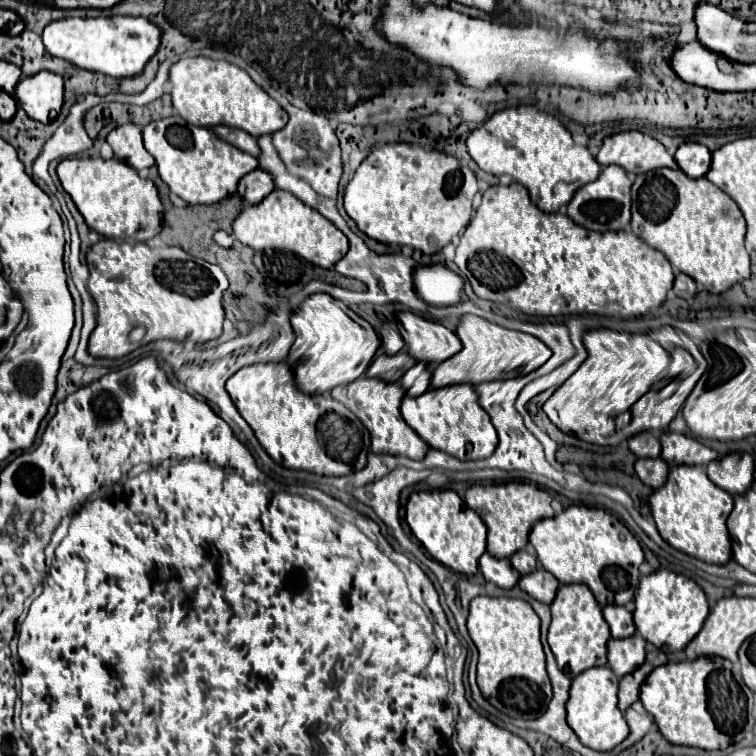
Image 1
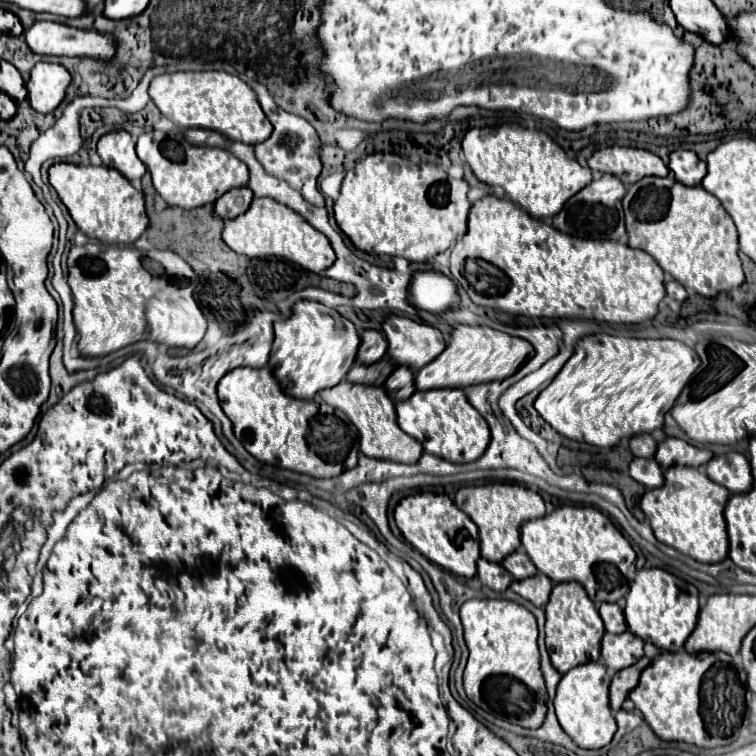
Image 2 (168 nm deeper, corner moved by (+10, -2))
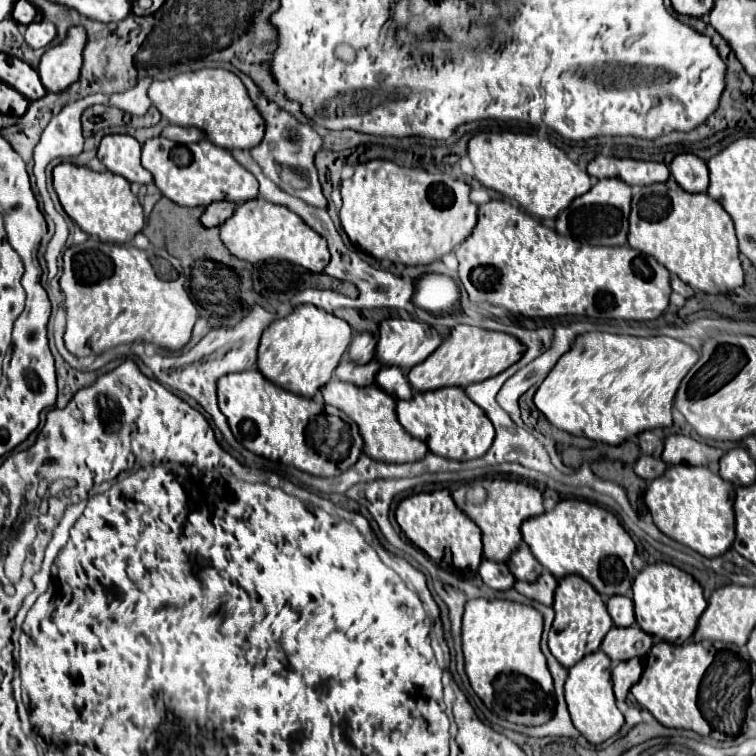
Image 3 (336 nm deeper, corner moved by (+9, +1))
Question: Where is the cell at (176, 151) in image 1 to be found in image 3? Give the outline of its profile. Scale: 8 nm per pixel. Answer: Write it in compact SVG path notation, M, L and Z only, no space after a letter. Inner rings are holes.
M159 136L159 138L147 140L143 144L143 154L141 154L143 168L153 174L153 180L155 180L157 188L163 192L163 196L173 200L175 204L209 206L219 200L229 200L229 202L239 204L239 202L257 198L259 184L257 184L255 176L251 176L251 172L243 170L241 164L235 162L231 152L211 144L209 140L201 140L201 142L189 144L187 148L181 146L181 152L185 154L185 158L181 158L183 162L177 164L173 160L175 148L177 148L177 144L171 144L171 140L165 140L163 136Z

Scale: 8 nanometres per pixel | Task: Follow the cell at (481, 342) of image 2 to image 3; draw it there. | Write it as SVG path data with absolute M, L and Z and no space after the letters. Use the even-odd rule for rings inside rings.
M455 326L447 340L441 342L441 346L421 364L411 368L407 372L407 380L415 392L427 392L437 390L445 386L459 386L465 388L473 382L487 380L503 370L507 370L511 364L515 364L525 352L525 346L503 332L491 332L477 326Z

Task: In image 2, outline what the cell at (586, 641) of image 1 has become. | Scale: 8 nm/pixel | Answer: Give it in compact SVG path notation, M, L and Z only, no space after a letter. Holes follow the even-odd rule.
M576 581L556 583L546 605L546 647L554 669L564 675L576 665L598 661L602 635L604 635L602 619L596 611L596 605L586 595L584 587Z

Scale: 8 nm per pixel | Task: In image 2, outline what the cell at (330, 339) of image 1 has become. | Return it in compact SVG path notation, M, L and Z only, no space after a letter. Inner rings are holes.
M298 301L294 303L288 319L274 323L270 369L286 395L296 399L312 399L314 393L334 387L346 377L348 369L356 361L360 343L362 341L354 323L338 311L316 301Z

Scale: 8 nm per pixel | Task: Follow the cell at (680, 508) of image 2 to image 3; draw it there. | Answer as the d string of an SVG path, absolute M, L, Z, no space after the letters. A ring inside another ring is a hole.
M669 466L663 476L649 484L645 492L645 504L655 526L663 534L693 548L705 558L715 558L733 546L735 486L725 482L707 466Z

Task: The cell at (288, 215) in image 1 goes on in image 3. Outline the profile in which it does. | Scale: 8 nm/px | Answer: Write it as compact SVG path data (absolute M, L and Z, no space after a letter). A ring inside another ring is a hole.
M253 198L237 204L233 216L221 226L221 240L233 256L247 262L275 258L299 264L311 272L323 272L331 258L327 242L315 230L311 230L297 214L263 198Z

